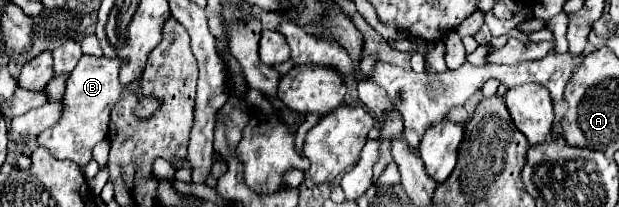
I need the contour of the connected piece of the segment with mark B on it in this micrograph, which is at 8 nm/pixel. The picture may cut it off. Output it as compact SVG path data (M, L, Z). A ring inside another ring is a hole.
M82 55L76 69L66 79L66 89L62 95L62 117L60 121L50 127L48 131L38 135L38 147L46 147L54 159L70 159L78 165L86 165L92 157L92 147L100 143L108 133L108 119L110 111L120 99L120 93L128 87L124 87L118 79L122 61L118 57L90 57ZM68 91L72 93L72 99L68 97Z

